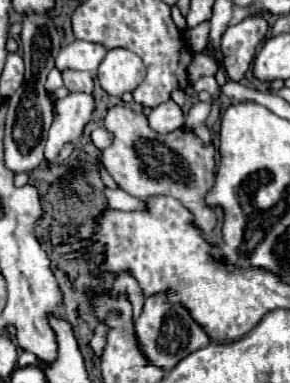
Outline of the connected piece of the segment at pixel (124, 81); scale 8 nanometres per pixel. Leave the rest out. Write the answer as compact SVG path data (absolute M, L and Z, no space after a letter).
M126 48L108 50L102 64L98 66L98 82L110 96L122 96L124 92L132 92L144 80L144 76L146 76L146 70L144 70L144 64L142 64L140 56L132 54Z

